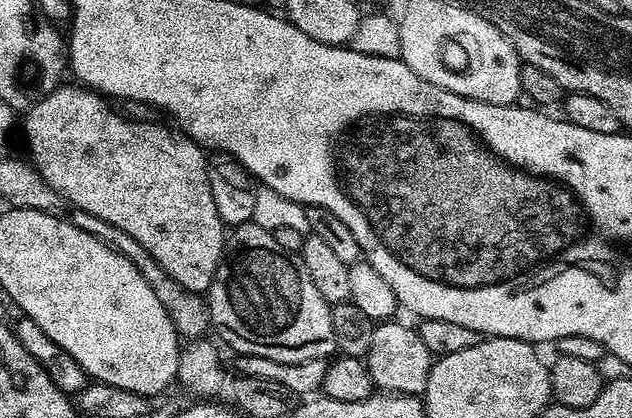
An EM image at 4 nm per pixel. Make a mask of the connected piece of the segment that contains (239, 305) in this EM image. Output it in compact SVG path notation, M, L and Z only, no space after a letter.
M242 223L229 232L222 262L216 269L214 280L210 282L208 306L211 324L215 328L219 327L217 338L223 344L226 342L238 355L268 357L281 363L299 363L313 359L327 360L335 354L331 304L326 303L316 290L316 285L312 285L312 277L308 277L308 269L304 269L301 258L280 249L280 245L276 245L274 232L264 230L259 223Z

